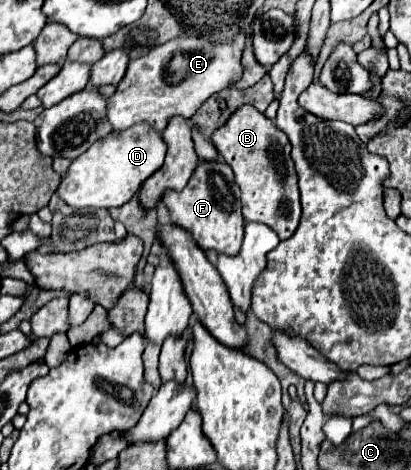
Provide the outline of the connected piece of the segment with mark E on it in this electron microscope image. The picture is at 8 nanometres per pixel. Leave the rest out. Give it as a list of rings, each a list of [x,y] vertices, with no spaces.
[[[239,33],[231,41],[209,41],[205,37],[175,37],[147,55],[129,61],[123,81],[117,85],[115,95],[109,99],[109,123],[121,131],[135,123],[147,121],[157,131],[163,131],[171,117],[179,115],[191,119],[197,109],[215,93],[233,87],[239,81],[243,67],[241,55],[247,35]]]

